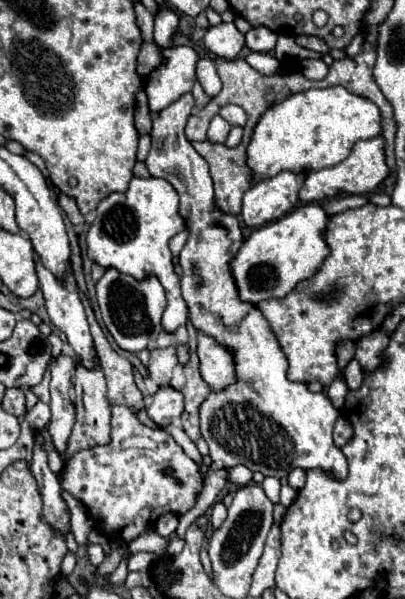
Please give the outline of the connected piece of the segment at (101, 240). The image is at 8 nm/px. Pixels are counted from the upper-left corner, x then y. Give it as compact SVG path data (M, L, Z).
M132 178L126 192L108 194L96 208L96 218L86 234L88 256L104 268L116 268L122 274L144 278L156 274L162 282L168 298L162 326L166 332L174 332L186 324L188 306L180 294L180 278L174 274L172 254L168 240L184 228L184 220L178 214L178 194L164 178Z

